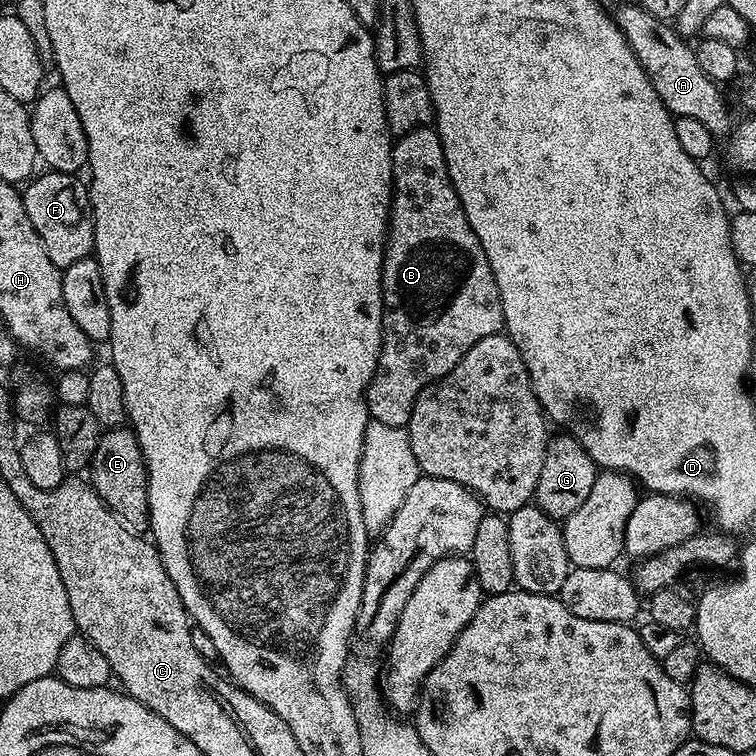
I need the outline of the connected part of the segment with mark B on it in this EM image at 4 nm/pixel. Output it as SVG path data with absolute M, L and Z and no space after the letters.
M435 127L415 128L413 132L407 132L405 136L399 137L392 145L392 209L388 215L388 238L384 245L384 265L382 266L380 285L384 296L384 333L380 339L380 357L376 363L376 372L372 375L372 381L368 384L366 393L368 414L372 420L382 422L382 426L404 428L408 423L418 394L422 394L426 385L450 374L450 370L454 370L454 366L458 366L458 362L464 357L466 350L470 350L470 346L474 346L474 342L482 342L482 338L495 336L504 328L502 298L498 294L498 282L490 270L486 250L482 250L482 242L478 242L474 230L470 230L470 222L466 218L464 207L460 205L458 194L450 182L444 147Z

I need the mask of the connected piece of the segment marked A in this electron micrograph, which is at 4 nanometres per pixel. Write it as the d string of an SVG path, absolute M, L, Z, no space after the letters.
M624 8L620 13L615 13L614 19L630 50L634 50L642 70L650 78L658 98L662 98L673 117L695 118L697 122L702 122L702 126L706 126L706 130L710 130L713 136L727 137L734 127L734 119L732 120L728 113L728 104L720 93L721 85L711 80L706 70L702 70L702 66L698 66L695 47L681 36L669 21L660 20L645 8Z

